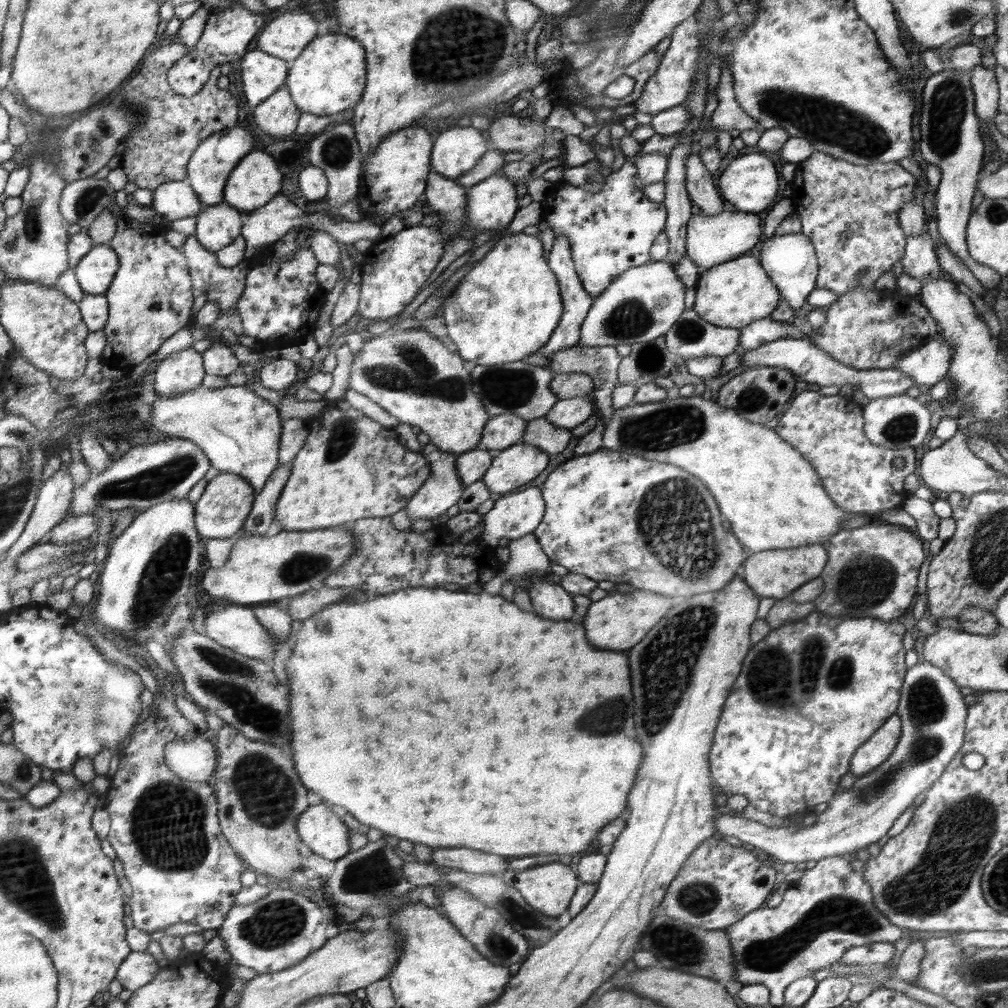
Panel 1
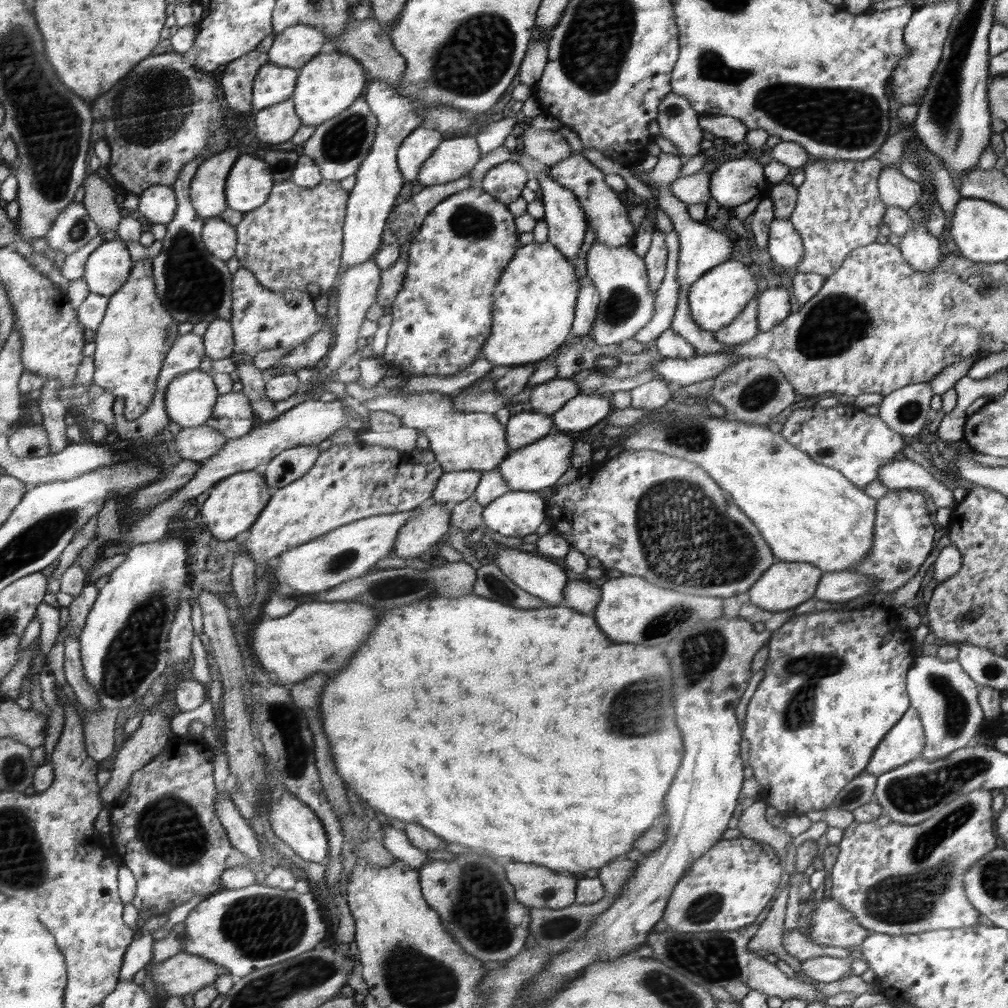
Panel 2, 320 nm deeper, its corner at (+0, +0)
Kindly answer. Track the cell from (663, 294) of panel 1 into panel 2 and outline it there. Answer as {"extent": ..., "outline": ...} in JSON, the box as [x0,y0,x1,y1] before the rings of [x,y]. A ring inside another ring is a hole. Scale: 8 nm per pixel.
{"extent":[586,241,656,345],"outline":[[[594,241],[586,254],[586,277],[596,286],[601,301],[589,336],[596,344],[615,345],[633,338],[654,316],[656,291],[648,289],[647,268],[631,248]]]}

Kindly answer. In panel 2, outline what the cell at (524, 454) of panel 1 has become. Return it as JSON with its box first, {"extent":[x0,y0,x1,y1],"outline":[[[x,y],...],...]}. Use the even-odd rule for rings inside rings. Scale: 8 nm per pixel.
{"extent":[499,431,575,493],"outline":[[[554,431],[554,436],[548,434],[531,445],[509,452],[507,457],[499,464],[499,471],[505,478],[509,491],[532,493],[549,489],[570,468],[570,456],[572,456],[574,448],[575,442],[570,436],[566,436],[566,432]]]}

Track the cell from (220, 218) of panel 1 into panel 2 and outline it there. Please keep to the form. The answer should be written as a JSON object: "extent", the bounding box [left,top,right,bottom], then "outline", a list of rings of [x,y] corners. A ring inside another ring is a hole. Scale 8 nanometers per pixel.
{"extent":[203,217,239,260],"outline":[[[221,217],[208,218],[203,237],[212,254],[222,260],[234,258],[239,248],[239,229]]]}

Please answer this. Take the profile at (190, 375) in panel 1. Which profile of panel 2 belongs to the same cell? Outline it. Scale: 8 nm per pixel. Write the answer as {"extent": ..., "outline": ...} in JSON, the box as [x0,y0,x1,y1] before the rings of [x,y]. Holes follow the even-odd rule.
{"extent":[167,370,221,428],"outline":[[[193,370],[170,385],[167,407],[171,419],[185,428],[204,426],[214,414],[221,397],[215,375]]]}

